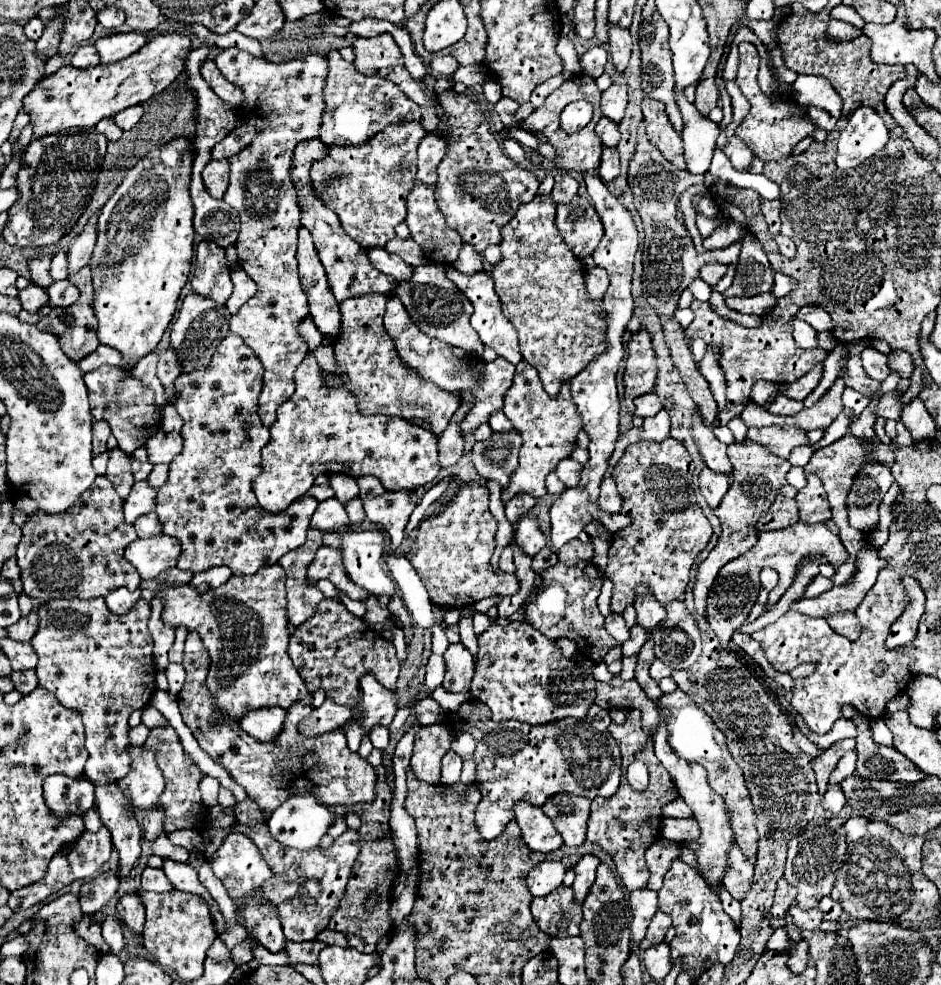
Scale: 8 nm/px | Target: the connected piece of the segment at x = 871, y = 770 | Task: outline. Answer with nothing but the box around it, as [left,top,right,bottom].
[853,714,925,782]

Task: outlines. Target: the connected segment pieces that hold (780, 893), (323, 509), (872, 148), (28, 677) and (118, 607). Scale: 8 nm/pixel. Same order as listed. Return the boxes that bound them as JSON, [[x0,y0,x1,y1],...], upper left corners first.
[[771,880,795,918],[311,498,347,530],[835,106,889,170],[11,670,37,694],[105,588,141,614]]

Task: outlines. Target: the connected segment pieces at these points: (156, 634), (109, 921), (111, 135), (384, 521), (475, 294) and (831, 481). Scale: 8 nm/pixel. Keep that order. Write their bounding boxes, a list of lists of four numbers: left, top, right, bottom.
[[149,598,175,670],[103,916,125,956],[95,118,123,140],[357,476,419,550],[445,268,521,364],[805,434,891,492]]

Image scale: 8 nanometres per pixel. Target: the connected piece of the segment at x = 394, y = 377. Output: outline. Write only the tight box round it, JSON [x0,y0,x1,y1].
[321,294,459,436]

